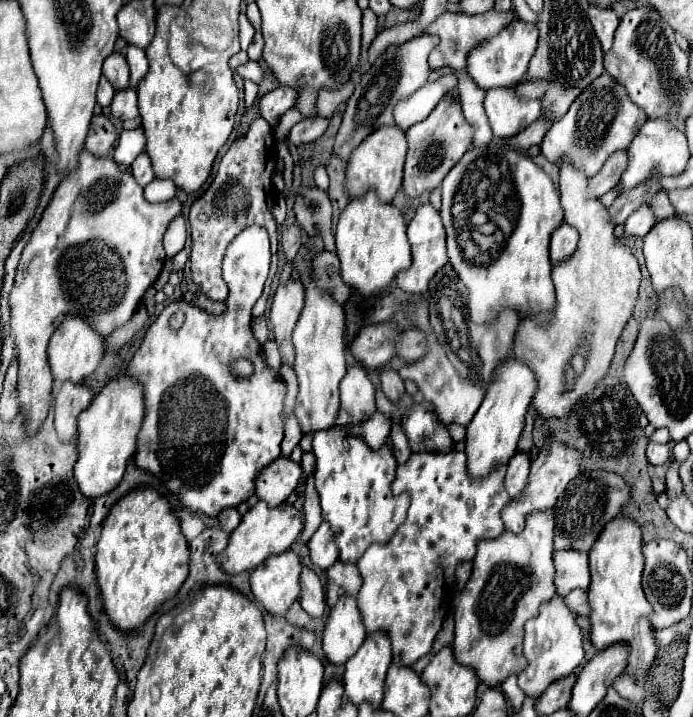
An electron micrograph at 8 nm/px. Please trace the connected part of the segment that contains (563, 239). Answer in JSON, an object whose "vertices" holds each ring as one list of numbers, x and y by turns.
{"vertices":[[562,223,558,229,554,229,550,237,550,261,558,263,568,259,576,249,576,229,570,229,570,225]]}

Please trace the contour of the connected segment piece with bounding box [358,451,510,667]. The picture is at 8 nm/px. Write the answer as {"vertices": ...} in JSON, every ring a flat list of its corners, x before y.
{"vertices":[[460,451,412,453,406,463,396,467,396,477,390,485,392,493,400,495,408,491,412,501,406,521,396,529,394,537,384,545,372,543,358,559,358,569,364,581,358,593,358,605,364,617,366,633,386,631,392,641,394,657,400,659,400,665,412,667,420,657,430,653,434,637,440,631,448,611,446,605,450,603,450,591,446,589,454,585,456,567,464,561,472,561,478,541,498,539,504,533,500,511,510,503,504,489,504,475,506,465,498,465,484,477,468,477,466,457]]}

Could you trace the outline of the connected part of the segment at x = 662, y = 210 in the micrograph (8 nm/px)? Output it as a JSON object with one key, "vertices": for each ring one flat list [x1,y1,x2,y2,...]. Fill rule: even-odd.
{"vertices":[[660,191,660,193,654,197,654,201,652,201,650,209,654,211,654,215,656,215,660,221,662,221,662,219,676,217,676,211,674,211,674,207,670,205,670,201,668,201,668,197,666,197,666,193,664,193,664,191]]}

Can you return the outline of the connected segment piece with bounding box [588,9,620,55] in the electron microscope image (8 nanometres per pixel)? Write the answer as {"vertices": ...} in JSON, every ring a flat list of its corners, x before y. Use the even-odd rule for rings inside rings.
{"vertices":[[590,9,588,19,590,19,590,23,594,27,594,33,596,33,596,37,598,37,600,45,602,45,602,53,606,55,610,51,610,47,612,47,614,31,616,31,616,27,620,23,618,17,616,17,616,13,612,9,606,9,606,11]]}

